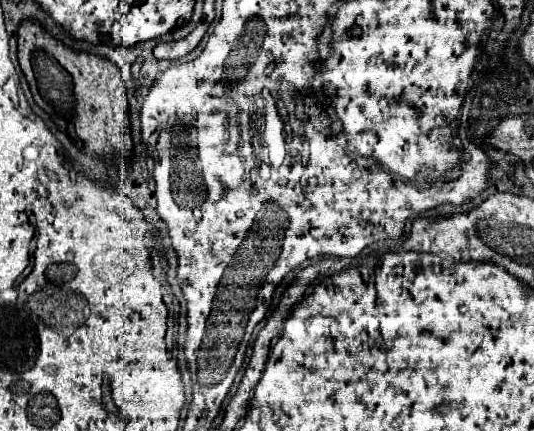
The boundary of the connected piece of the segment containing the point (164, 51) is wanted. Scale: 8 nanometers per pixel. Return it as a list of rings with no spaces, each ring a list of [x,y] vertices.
[[[200,21],[196,25],[196,29],[188,37],[178,39],[178,41],[172,41],[172,43],[160,43],[160,45],[156,45],[154,57],[156,59],[180,59],[180,57],[192,53],[198,47],[198,43],[202,41],[206,29],[208,29],[208,23],[206,21]]]

